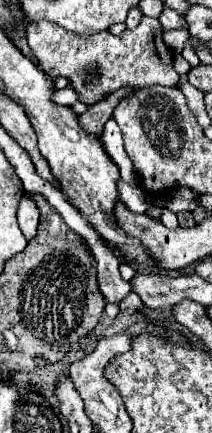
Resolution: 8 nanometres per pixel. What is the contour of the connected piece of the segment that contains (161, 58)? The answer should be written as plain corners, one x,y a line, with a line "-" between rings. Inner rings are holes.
142,16
140,24
134,30
124,30
122,36
114,36
110,32
98,32
96,36
76,36
50,22
30,24
26,36
34,56
40,60
38,66
52,78
70,78
80,102
86,104
94,104
116,88
128,84
132,84
134,88
178,84
178,74
172,68
174,56
162,40
162,26
156,18

